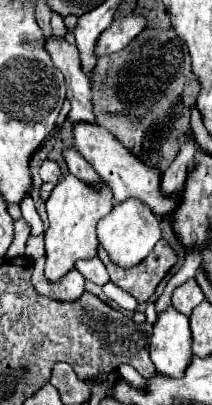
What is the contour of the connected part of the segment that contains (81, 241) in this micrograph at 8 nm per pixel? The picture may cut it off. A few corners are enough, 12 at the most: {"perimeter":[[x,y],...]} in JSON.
{"perimeter":[[66,174],[46,200],[46,278],[96,256],[114,206]]}

